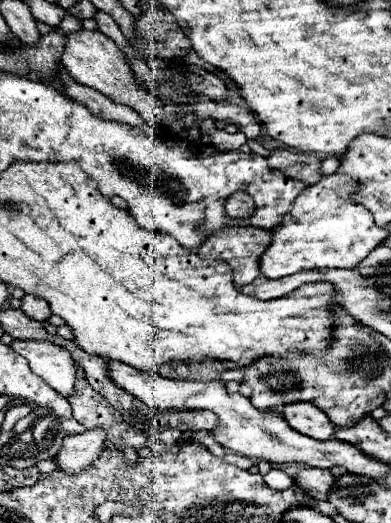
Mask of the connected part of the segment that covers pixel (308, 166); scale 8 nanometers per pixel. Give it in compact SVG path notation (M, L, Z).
M276 150L268 158L268 164L272 164L272 168L276 170L282 170L286 176L292 176L294 180L300 180L312 186L322 178L320 162L324 158L328 156L326 154L294 154L290 150L282 150L282 152Z

